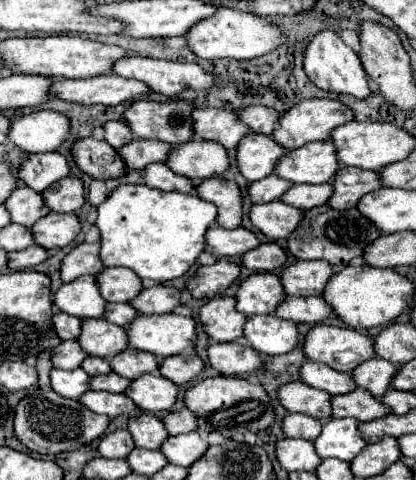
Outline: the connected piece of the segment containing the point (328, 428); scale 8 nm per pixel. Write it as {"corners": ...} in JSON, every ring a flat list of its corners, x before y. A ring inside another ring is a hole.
{"corners":[[354,418,328,420,322,426,322,434,314,440,316,454,320,458,338,458,350,462,366,442,358,432,358,422]]}

